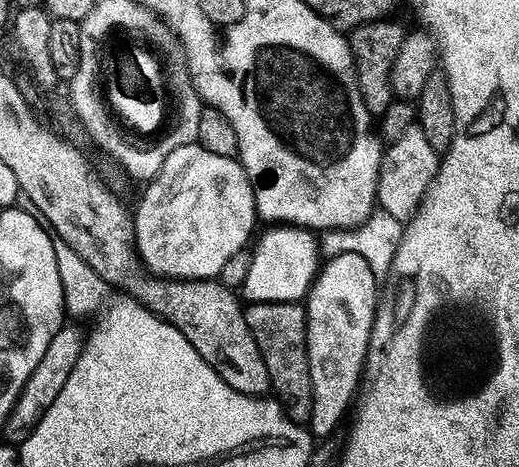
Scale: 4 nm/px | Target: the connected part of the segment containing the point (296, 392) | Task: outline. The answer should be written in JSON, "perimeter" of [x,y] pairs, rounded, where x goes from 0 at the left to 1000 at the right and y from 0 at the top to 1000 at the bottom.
{"perimeter":[[[486,647],[472,657],[474,692],[509,762],[509,788],[516,788],[516,814],[526,850],[543,869],[543,880],[576,908],[597,901],[601,882],[601,805],[593,788],[590,752],[590,657],[582,647]]]}

